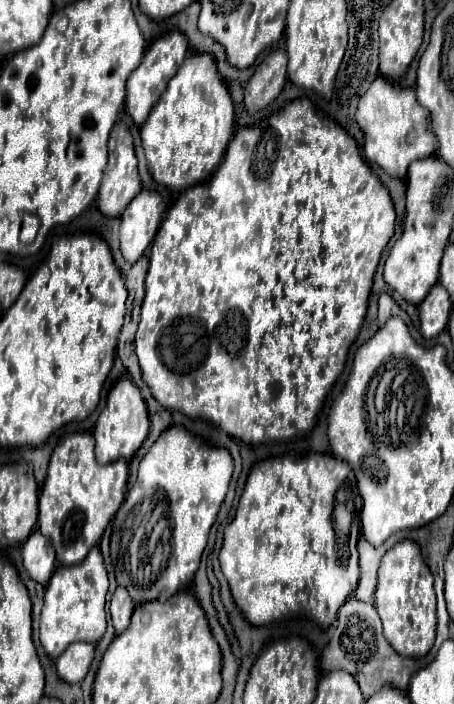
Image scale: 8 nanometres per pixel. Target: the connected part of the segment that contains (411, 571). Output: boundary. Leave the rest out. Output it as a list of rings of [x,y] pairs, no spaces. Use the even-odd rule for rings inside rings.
[[[404,539],[396,543],[380,561],[378,587],[374,595],[374,605],[384,625],[384,635],[396,653],[404,657],[424,657],[436,637],[436,595],[434,579],[428,565],[422,559],[420,547]]]

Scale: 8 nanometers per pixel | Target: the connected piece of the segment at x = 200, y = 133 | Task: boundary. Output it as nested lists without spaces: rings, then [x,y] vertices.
[[[190,53],[140,127],[152,179],[170,191],[208,183],[234,133],[234,103],[208,53]]]

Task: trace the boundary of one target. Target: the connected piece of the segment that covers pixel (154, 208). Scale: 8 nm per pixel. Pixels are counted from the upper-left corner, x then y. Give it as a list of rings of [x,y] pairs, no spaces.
[[[142,191],[122,215],[120,251],[128,263],[136,263],[152,243],[166,205],[156,191]]]

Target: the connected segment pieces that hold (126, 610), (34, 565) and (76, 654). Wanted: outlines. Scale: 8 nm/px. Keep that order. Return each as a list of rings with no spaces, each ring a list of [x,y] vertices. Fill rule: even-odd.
[[[118,587],[110,599],[110,615],[112,615],[112,623],[114,623],[116,633],[122,633],[128,629],[134,609],[136,609],[136,605],[130,599],[128,591],[124,587]]]
[[[34,531],[22,545],[22,557],[24,557],[24,569],[28,571],[28,575],[34,581],[46,585],[56,569],[52,543],[40,531]]]
[[[72,643],[56,659],[58,677],[66,683],[80,683],[90,669],[92,657],[94,657],[94,645],[92,643]]]

